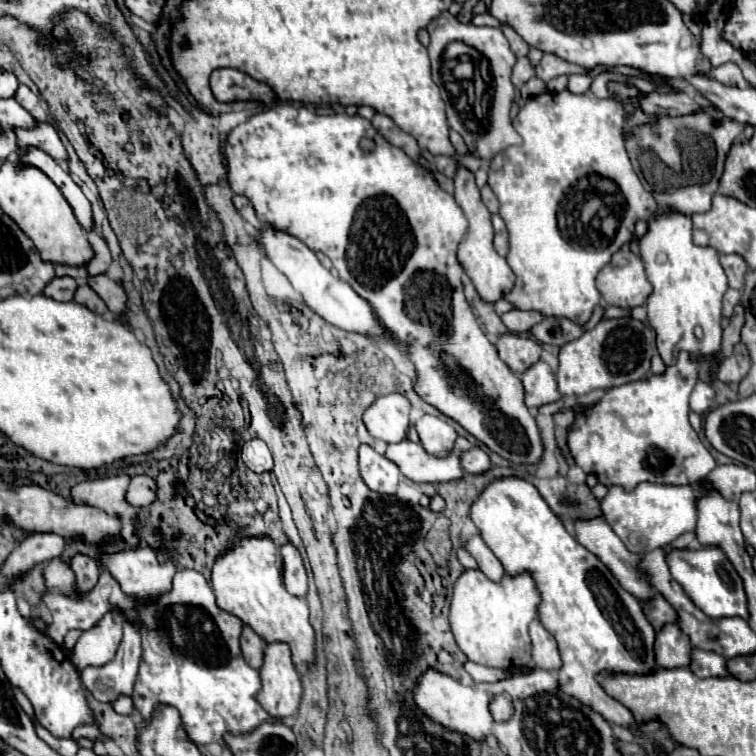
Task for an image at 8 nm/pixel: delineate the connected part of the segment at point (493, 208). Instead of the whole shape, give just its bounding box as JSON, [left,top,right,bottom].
[480,186,498,214]

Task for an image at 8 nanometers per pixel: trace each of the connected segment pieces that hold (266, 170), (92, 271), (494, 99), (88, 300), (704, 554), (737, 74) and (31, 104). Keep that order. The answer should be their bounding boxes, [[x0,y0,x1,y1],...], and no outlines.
[[210,68,544,464],[87,229,112,276],[426,12,520,162],[74,286,108,316],[666,546,748,620],[706,62,748,88],[14,84,38,110]]

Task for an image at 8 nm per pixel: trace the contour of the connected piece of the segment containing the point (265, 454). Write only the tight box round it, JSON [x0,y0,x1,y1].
[240,438,272,474]

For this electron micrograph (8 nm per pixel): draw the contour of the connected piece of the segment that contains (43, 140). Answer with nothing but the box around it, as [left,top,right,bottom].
[16,122,68,164]

